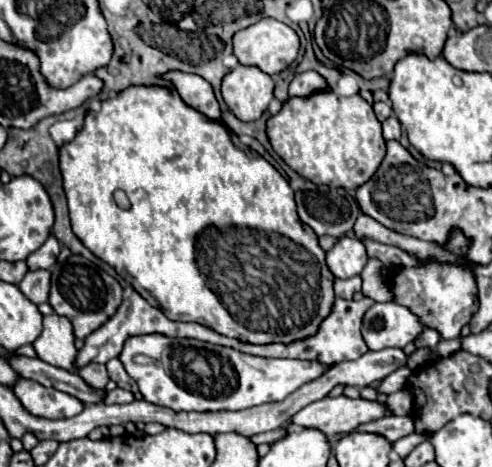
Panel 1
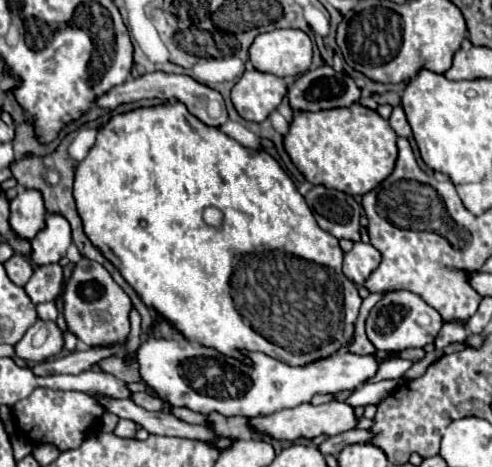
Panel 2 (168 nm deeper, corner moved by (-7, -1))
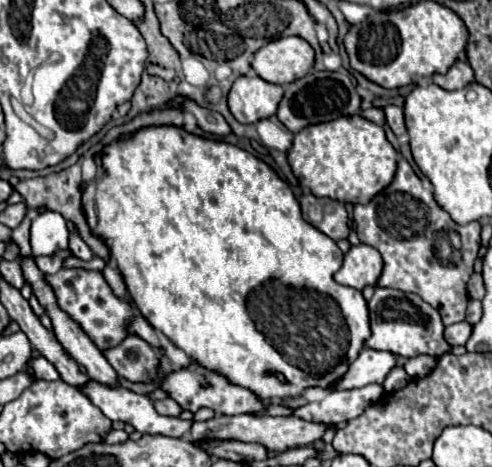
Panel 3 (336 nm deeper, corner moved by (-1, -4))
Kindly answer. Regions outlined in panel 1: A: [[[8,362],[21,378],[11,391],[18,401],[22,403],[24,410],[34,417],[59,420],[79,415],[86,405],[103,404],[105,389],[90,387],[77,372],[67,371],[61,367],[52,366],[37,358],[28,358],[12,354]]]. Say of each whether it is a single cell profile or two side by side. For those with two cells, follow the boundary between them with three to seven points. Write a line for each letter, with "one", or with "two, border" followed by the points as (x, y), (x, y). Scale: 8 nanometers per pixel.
A: two, border (21, 378), (36, 380), (45, 386), (52, 386), (67, 392), (75, 396), (84, 406)

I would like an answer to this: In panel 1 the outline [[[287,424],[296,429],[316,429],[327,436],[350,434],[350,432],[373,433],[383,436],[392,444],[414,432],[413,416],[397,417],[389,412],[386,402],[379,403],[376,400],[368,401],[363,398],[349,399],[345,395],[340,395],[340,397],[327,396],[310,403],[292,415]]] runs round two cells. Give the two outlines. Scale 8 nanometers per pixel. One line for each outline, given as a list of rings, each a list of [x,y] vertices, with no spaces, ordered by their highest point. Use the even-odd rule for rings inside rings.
[[[340,395],[340,397],[327,396],[302,407],[300,411],[288,419],[287,424],[291,425],[292,428],[316,429],[324,435],[333,436],[334,434],[350,434],[350,432],[355,432],[359,425],[376,421],[376,419],[390,414],[386,402],[379,403],[376,400],[368,401],[363,398],[349,399],[345,395]]]
[[[390,414],[385,417],[380,417],[376,421],[359,425],[355,432],[380,435],[393,444],[398,439],[402,439],[402,437],[406,437],[406,435],[414,432],[413,416],[397,417]]]

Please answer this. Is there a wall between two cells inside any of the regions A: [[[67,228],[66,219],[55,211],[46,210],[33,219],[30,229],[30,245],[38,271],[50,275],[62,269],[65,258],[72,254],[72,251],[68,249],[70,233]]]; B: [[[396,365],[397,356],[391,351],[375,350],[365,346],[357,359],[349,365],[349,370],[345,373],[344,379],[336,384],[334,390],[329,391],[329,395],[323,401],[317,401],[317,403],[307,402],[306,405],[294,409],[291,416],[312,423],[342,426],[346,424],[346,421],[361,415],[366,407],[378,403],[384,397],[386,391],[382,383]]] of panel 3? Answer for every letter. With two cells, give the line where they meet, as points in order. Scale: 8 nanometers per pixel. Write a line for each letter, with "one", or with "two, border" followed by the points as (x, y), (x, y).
A: two, border (67, 248), (57, 249), (52, 254), (34, 256)
B: two, border (381, 384), (373, 382), (353, 388), (335, 387)

